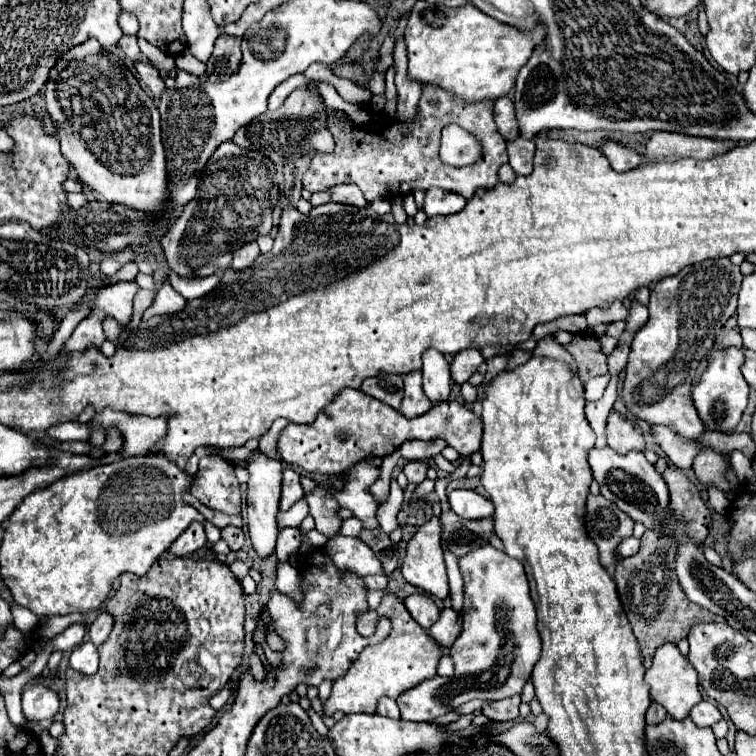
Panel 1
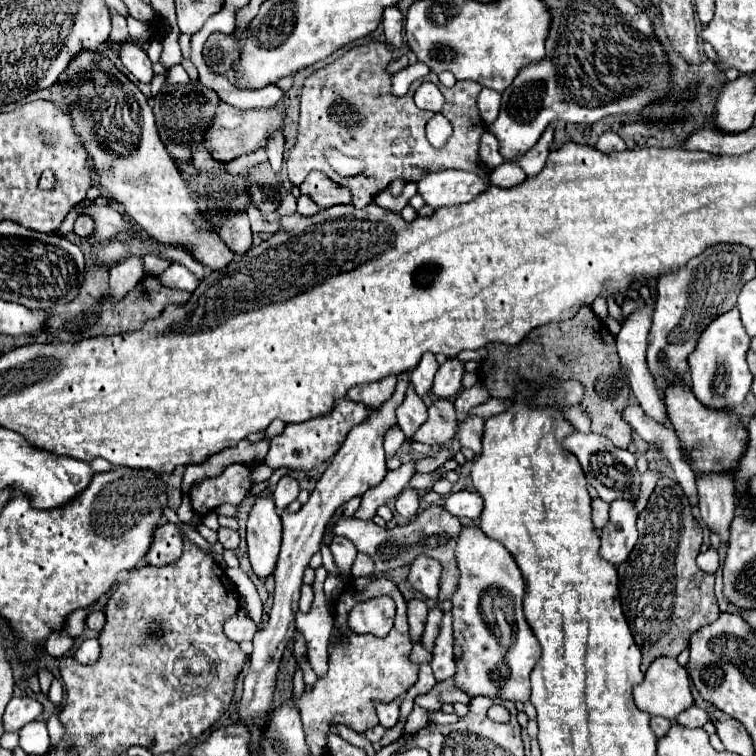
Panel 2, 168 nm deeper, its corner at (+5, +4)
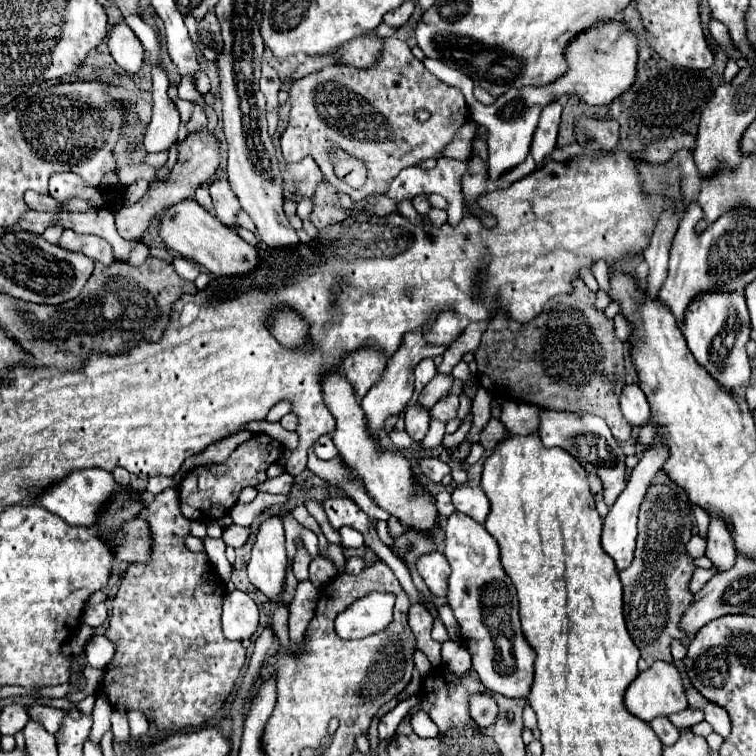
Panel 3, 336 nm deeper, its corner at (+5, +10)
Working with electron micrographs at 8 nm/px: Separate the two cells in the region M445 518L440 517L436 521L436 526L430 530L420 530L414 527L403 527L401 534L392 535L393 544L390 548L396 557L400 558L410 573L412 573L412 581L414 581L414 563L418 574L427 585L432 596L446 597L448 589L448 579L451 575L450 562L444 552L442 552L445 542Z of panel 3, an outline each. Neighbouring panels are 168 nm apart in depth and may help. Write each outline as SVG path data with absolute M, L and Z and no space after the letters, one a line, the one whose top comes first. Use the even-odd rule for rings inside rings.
M440 517L436 521L436 526L430 530L420 530L405 526L401 534L392 535L393 544L391 544L390 548L396 557L400 558L408 566L410 573L412 573L412 581L414 581L414 563L416 563L417 558L425 555L425 553L442 550L445 542L445 520L445 518Z
M444 552L425 553L417 558L415 566L432 596L446 597L451 566Z

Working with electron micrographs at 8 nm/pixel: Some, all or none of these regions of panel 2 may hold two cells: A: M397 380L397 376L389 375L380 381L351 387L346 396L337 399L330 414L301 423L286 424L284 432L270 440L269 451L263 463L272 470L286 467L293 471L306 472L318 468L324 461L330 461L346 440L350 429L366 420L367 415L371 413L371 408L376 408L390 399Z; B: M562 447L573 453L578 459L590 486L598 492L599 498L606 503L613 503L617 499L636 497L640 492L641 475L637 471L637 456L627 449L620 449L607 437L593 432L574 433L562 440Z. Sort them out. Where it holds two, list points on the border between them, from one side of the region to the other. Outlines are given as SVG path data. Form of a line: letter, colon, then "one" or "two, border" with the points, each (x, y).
A: two, border (344, 397), (351, 401), (361, 402), (370, 408)
B: one

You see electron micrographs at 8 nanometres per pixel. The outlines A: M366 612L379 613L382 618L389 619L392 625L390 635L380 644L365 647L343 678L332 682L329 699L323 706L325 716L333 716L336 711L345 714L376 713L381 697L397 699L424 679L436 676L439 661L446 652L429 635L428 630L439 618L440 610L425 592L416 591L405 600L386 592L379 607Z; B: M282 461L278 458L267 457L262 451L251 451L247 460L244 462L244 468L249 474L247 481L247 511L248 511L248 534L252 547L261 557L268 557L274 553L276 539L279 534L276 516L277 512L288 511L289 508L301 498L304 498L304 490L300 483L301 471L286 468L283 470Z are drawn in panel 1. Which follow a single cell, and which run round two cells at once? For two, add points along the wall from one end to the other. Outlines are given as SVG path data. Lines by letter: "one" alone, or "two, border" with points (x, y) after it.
A: two, border (404, 600), (403, 603), (406, 610), (427, 630)
B: two, border (284, 470), (281, 473), (279, 509)

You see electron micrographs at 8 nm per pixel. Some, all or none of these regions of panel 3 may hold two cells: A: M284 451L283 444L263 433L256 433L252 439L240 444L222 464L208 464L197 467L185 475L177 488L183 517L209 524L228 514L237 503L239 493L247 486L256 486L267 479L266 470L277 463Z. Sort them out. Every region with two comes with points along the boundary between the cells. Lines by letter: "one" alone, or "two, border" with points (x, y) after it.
A: one

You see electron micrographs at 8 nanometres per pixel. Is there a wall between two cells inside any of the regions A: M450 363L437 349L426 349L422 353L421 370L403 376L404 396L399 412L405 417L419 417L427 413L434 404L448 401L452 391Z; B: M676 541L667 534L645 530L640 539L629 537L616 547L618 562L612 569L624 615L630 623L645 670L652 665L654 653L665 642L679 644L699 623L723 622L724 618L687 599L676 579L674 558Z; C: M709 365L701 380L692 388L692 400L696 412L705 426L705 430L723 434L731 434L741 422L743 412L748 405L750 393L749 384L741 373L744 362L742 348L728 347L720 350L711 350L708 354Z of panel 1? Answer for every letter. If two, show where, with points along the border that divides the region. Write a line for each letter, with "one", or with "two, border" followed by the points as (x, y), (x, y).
A: two, border (421, 370), (422, 391), (434, 403)
B: two, border (640, 539), (639, 547), (635, 554), (619, 559)
C: one

